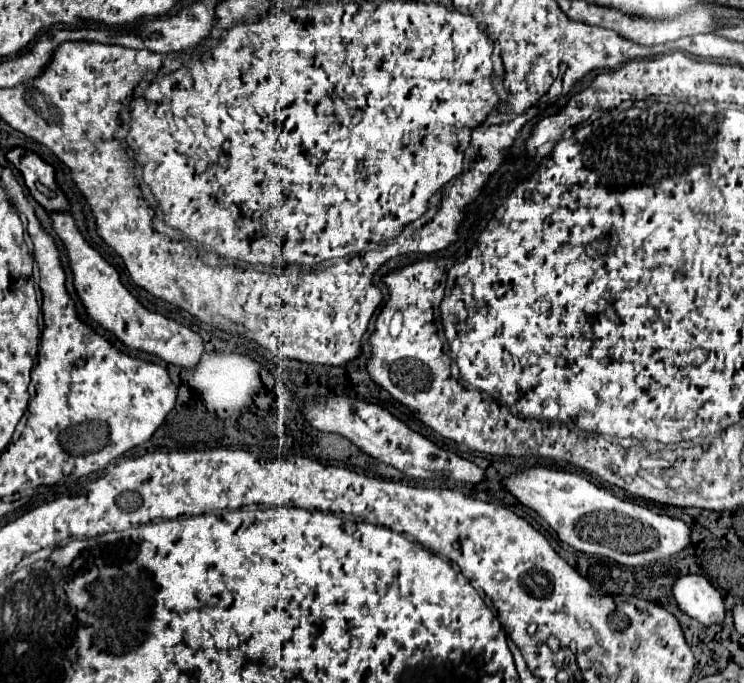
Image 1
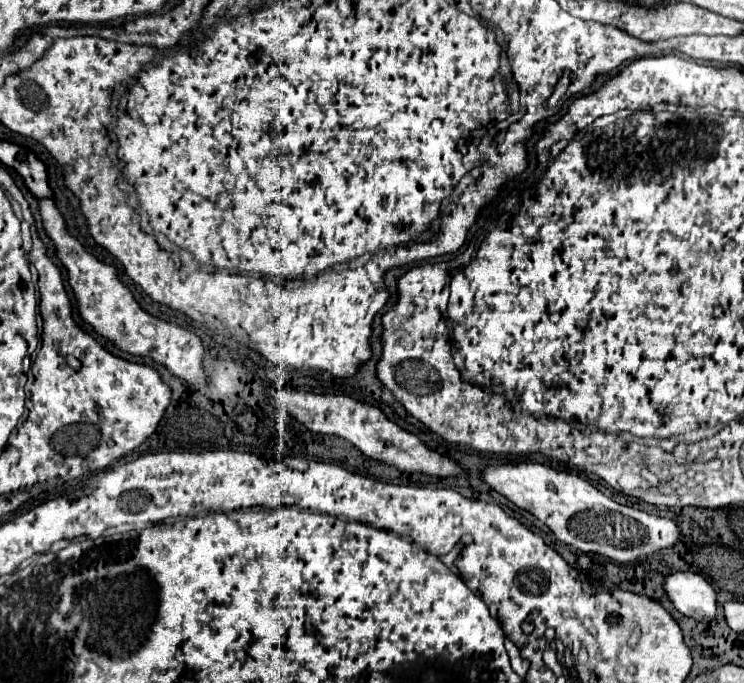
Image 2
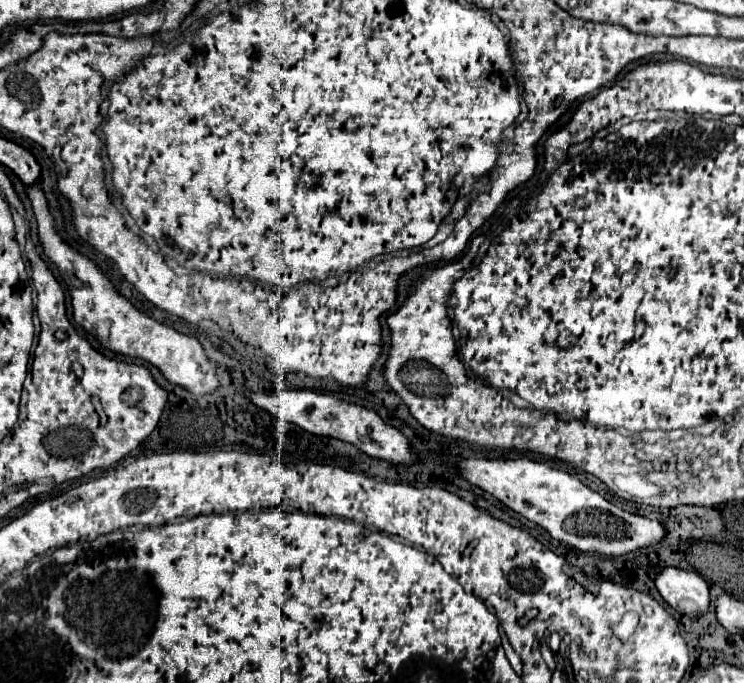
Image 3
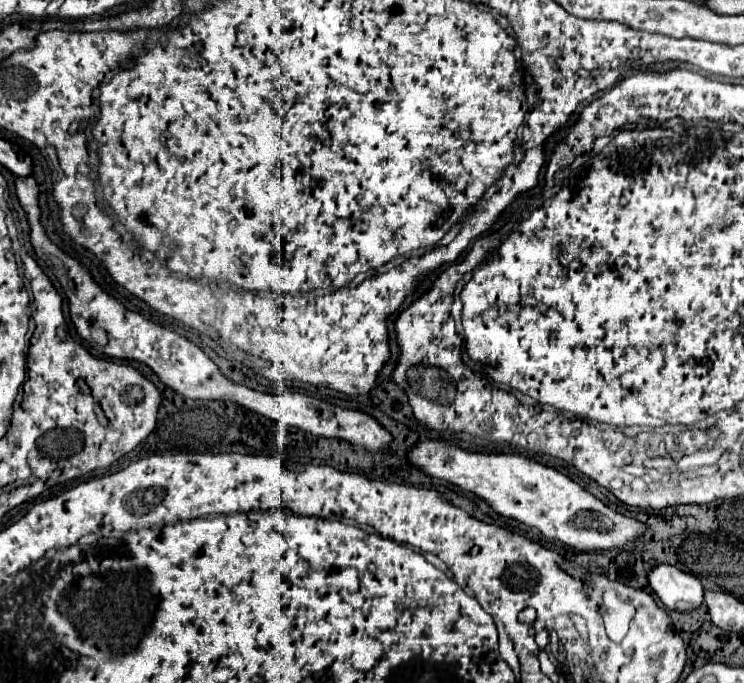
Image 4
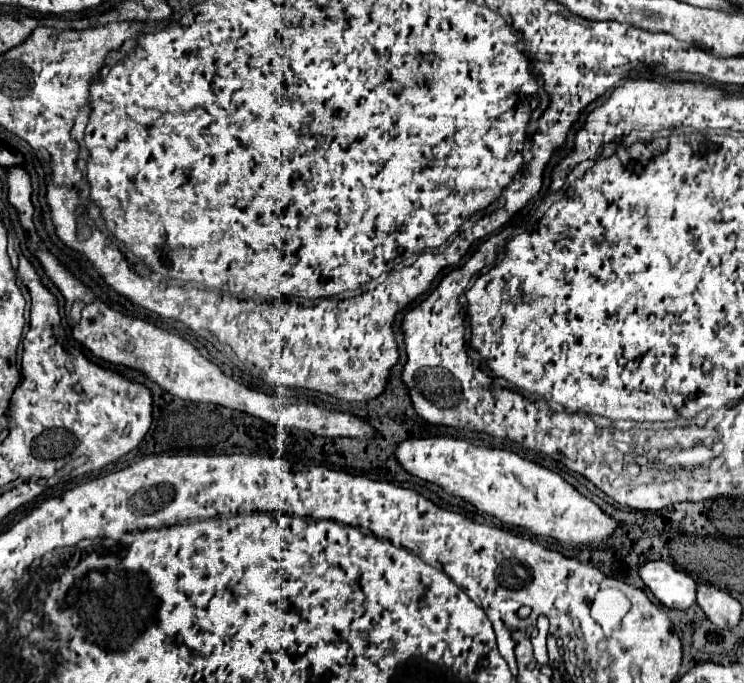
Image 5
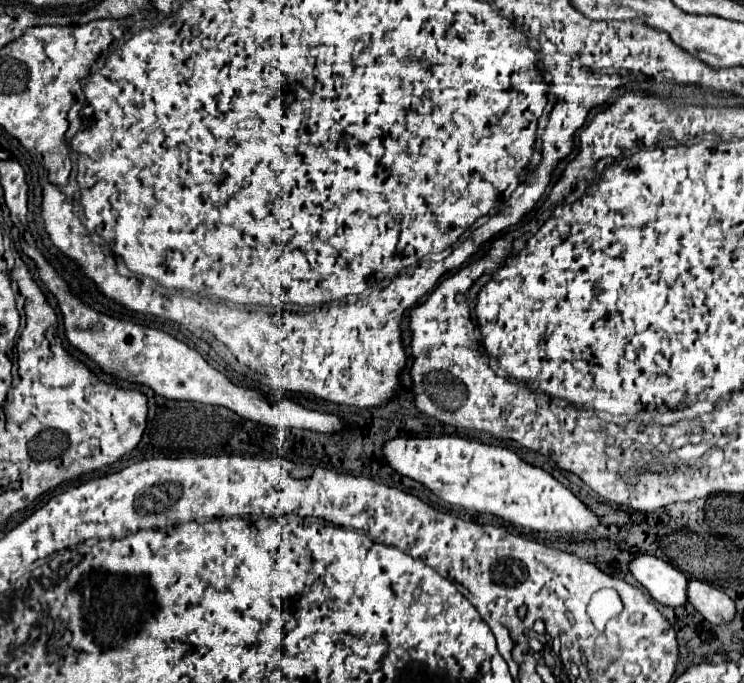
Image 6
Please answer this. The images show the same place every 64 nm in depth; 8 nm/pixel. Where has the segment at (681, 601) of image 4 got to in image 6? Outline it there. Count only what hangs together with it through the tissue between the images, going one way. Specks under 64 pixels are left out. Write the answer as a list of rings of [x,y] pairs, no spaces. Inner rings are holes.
[[[640,554],[628,564],[632,576],[648,590],[648,594],[670,608],[686,604],[688,578],[662,558]]]

